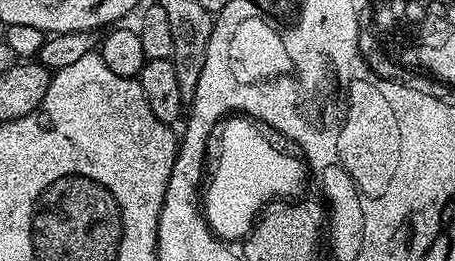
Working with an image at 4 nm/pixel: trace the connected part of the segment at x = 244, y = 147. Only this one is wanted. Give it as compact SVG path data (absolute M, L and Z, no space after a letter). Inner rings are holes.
M235 114L222 125L219 136L219 161L215 164L215 173L210 173L205 184L205 195L201 200L201 207L207 217L207 225L211 228L219 228L223 236L235 236L238 240L244 239L253 226L255 211L267 207L273 200L280 198L295 198L307 184L307 172L309 168L298 155L290 156L287 152L282 152L271 140L266 140L259 133L260 125Z

